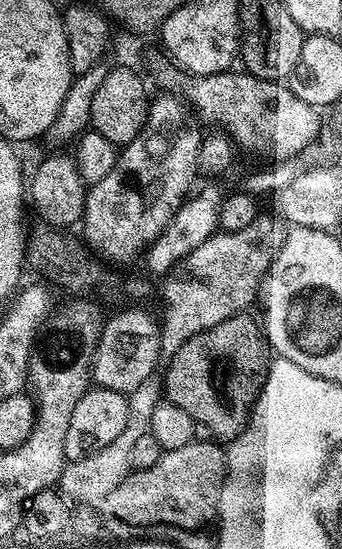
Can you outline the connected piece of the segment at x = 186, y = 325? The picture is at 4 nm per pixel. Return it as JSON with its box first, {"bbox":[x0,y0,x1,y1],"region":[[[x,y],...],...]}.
{"bbox":[160,212,287,359],"region":[[[261,212],[253,222],[250,222],[249,226],[232,232],[219,231],[192,251],[181,262],[180,267],[166,280],[169,281],[165,288],[162,288],[166,310],[164,320],[161,319],[160,322],[161,359],[171,359],[184,345],[185,340],[190,337],[207,329],[212,329],[218,322],[224,322],[226,318],[243,313],[247,309],[245,307],[250,305],[252,300],[255,301],[259,293],[260,283],[287,237],[286,230],[285,232],[279,230],[267,213]]]}

